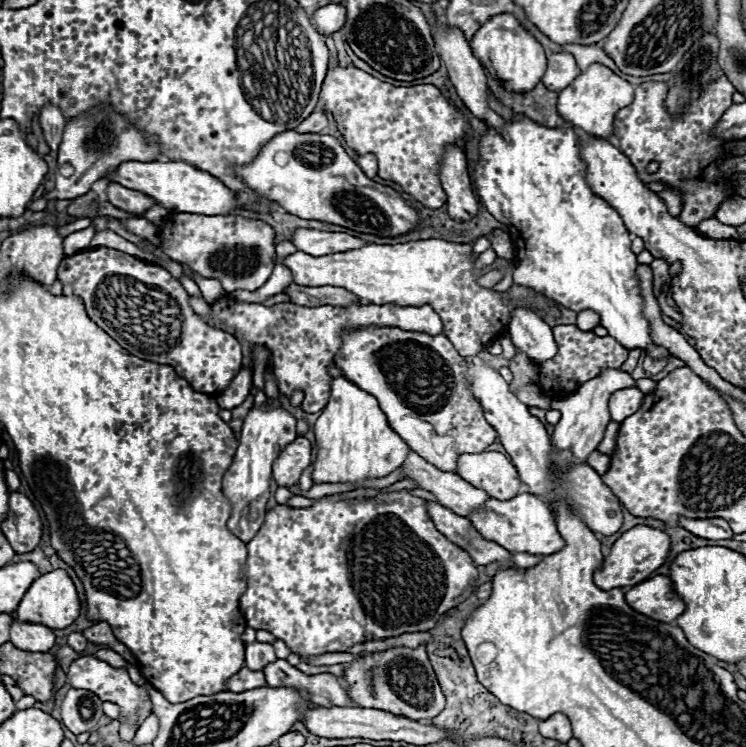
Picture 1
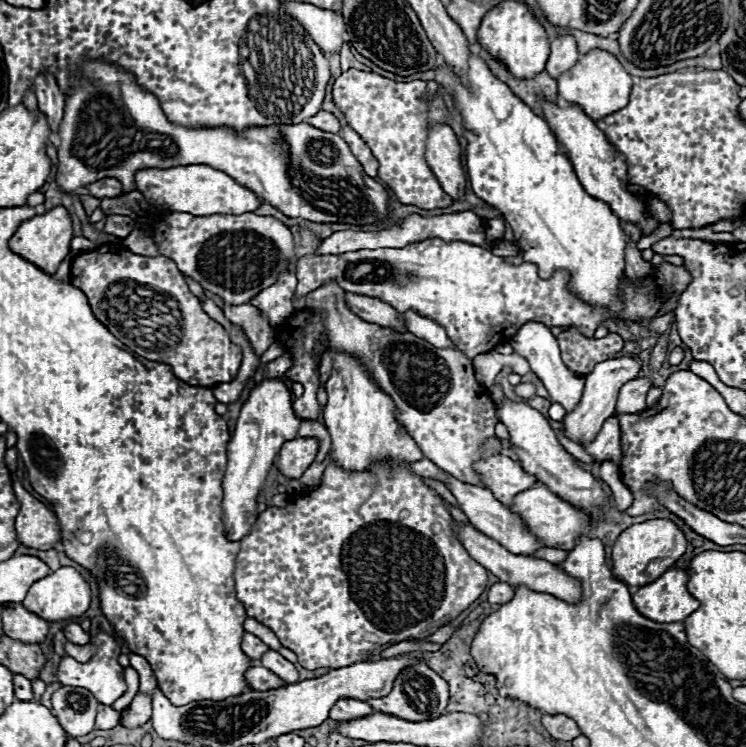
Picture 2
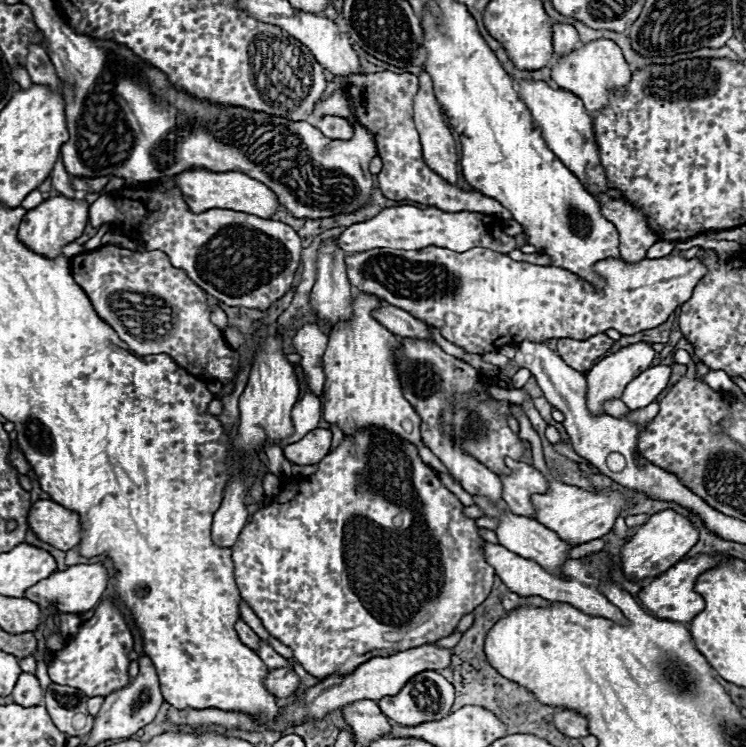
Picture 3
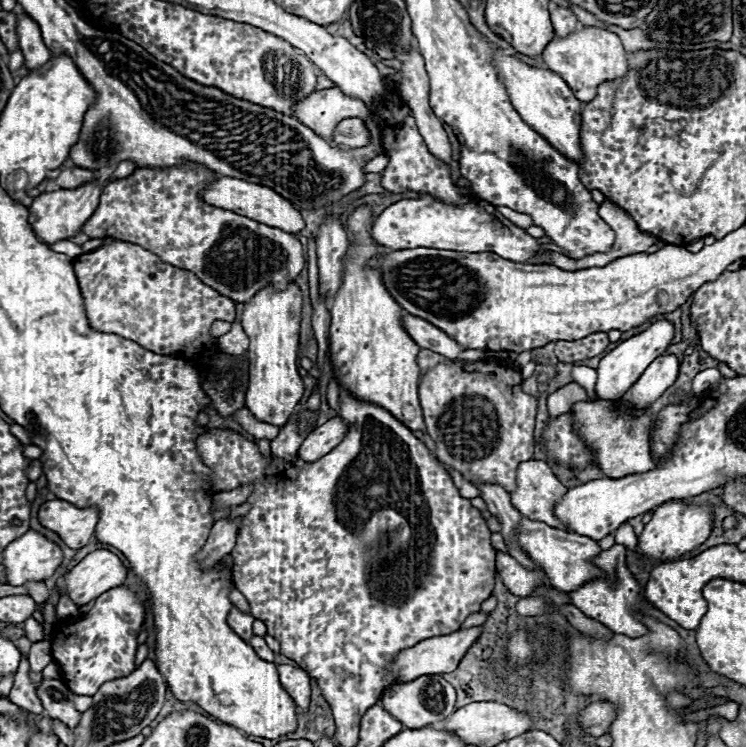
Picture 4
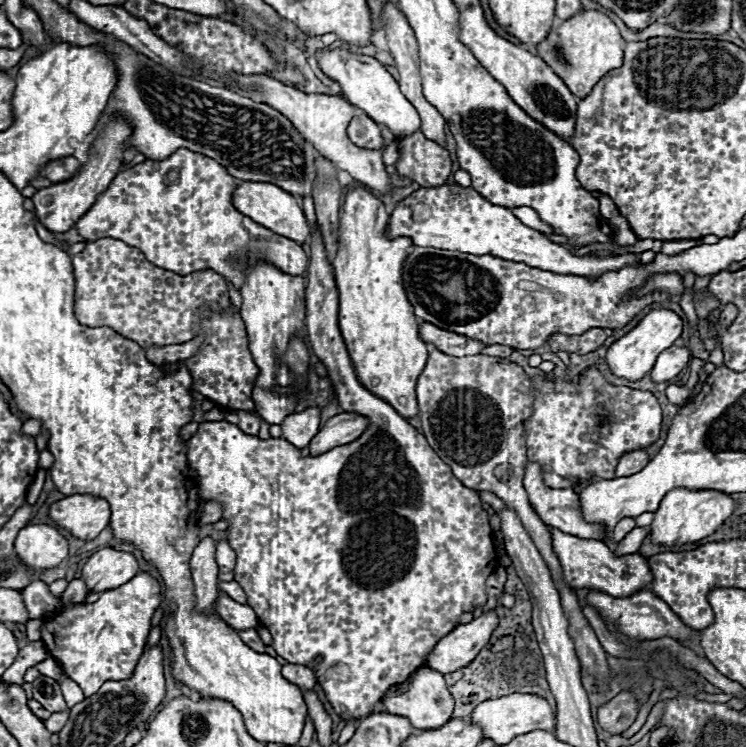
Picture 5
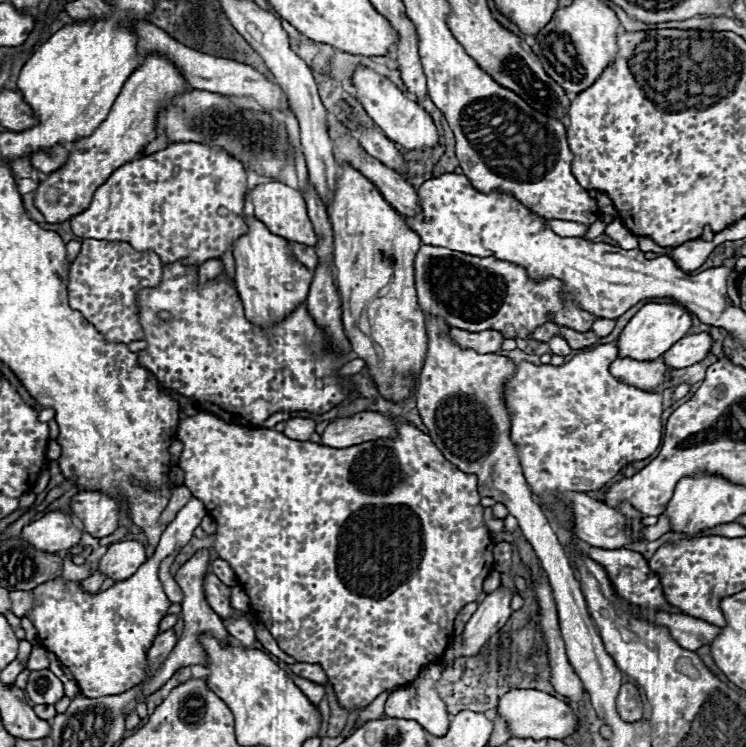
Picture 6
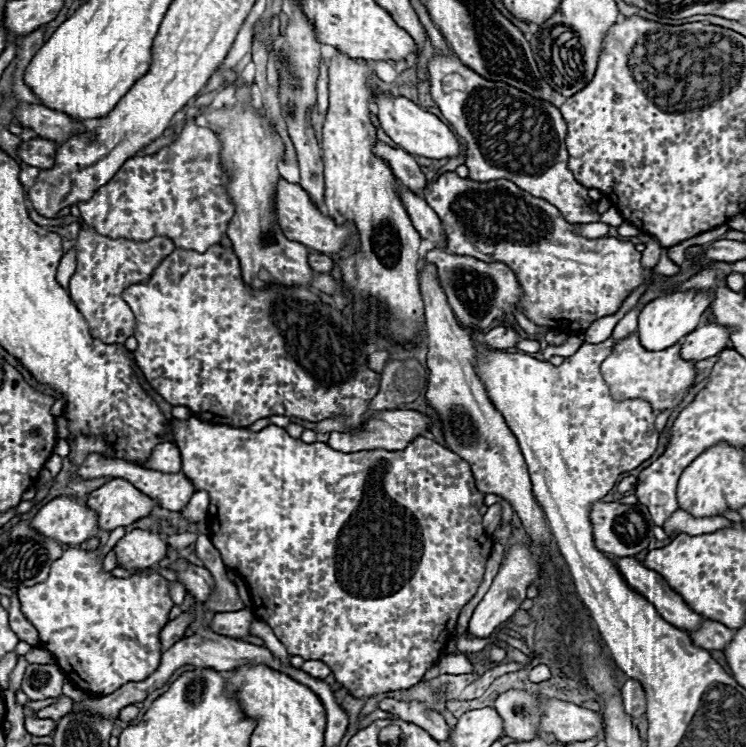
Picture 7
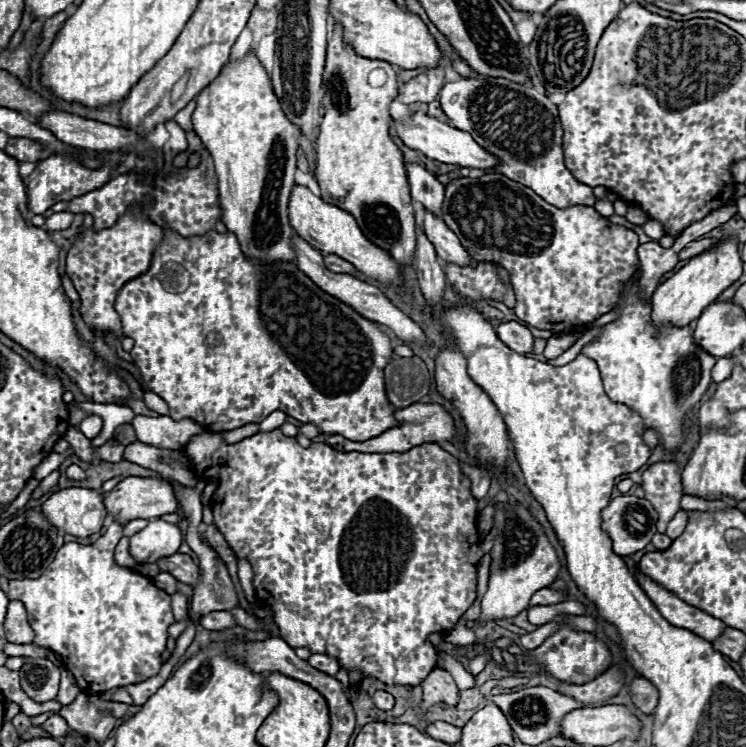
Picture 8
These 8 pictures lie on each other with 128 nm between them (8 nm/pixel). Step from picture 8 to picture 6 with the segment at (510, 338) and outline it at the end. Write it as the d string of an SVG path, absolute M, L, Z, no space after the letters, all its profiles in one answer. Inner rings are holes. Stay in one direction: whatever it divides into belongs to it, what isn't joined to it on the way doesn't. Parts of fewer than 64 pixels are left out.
M452 328L448 334L454 340L454 344L458 344L460 348L470 348L470 350L476 350L480 354L498 352L500 344L504 342L504 338L500 334L494 334L494 330L466 332L466 330L454 330Z

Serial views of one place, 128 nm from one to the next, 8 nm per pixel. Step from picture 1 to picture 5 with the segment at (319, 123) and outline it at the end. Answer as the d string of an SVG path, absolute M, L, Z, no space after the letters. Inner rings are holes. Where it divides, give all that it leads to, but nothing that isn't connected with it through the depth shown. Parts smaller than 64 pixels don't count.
M356 114L352 118L352 122L348 124L348 138L362 148L382 148L382 136L380 136L380 128L376 126L376 122L372 118L368 118L366 114Z

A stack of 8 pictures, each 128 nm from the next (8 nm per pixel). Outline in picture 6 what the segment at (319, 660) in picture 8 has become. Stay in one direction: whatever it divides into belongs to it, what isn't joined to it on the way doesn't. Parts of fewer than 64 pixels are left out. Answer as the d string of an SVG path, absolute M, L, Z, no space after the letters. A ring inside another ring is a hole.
M296 662L296 664L290 664L290 670L300 676L300 678L306 678L314 684L324 684L326 682L326 674L324 670L318 666L318 664L306 664L306 662Z

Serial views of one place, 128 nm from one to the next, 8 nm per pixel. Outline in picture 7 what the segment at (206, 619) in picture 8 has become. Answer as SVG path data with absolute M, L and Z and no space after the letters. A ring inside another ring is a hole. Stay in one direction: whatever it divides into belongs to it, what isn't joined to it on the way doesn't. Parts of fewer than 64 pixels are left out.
M250 608L236 610L236 612L216 612L210 622L210 628L224 636L244 638L250 634L252 620L254 620L254 612Z

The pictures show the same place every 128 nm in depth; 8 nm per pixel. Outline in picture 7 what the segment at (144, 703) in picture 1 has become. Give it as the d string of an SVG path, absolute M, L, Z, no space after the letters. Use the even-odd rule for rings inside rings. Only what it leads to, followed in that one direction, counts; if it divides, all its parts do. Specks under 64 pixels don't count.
M194 492L192 498L188 500L188 504L180 510L180 516L194 524L194 522L202 522L206 518L208 512L208 494L206 492ZM76 548L64 550L62 558L52 562L52 570L46 582L18 588L20 608L24 616L36 626L40 642L56 658L62 670L68 670L68 678L82 690L90 694L108 696L128 682L142 682L148 678L160 662L160 630L168 622L168 612L174 606L168 594L168 580L156 572L132 574L130 578L110 578L102 572L102 562L98 562L100 548L94 552L84 552Z

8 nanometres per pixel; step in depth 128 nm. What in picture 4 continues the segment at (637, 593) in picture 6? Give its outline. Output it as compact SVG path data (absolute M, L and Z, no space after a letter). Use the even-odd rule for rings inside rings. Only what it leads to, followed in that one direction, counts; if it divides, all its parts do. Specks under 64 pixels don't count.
M522 518L518 522L518 534L514 534L514 538L518 540L518 546L530 556L530 560L536 562L546 572L552 586L558 586L558 590L562 590L562 592L576 590L578 586L582 586L582 582L602 576L602 572L590 562L590 558L594 558L594 554L602 552L596 540L590 540L590 538L574 534L574 532L558 530L544 522L528 520L528 518ZM622 524L614 533L617 544L625 545L628 549L636 553L637 551L637 536L631 525Z

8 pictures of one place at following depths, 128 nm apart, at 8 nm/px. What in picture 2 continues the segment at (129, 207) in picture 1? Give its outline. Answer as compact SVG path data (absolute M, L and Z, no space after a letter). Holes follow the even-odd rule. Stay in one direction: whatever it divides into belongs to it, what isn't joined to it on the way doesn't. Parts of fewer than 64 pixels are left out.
M104 178L104 180L98 180L94 184L88 186L90 194L96 196L96 198L118 198L122 196L122 184L114 178Z

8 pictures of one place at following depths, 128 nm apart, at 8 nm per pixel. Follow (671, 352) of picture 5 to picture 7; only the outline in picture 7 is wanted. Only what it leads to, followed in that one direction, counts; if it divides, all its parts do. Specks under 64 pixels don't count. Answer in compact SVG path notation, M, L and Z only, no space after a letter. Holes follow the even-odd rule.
M704 324L684 336L680 356L684 360L706 360L710 356L720 354L730 342L730 328L720 324Z

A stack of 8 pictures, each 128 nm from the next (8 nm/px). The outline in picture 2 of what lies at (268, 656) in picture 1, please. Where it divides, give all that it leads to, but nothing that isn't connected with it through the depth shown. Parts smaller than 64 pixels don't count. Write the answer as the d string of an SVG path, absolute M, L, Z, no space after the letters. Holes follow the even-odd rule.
M244 634L244 638L242 638L242 652L244 652L248 658L260 660L262 654L266 654L268 650L270 650L270 648L268 648L260 638L256 638L254 634Z

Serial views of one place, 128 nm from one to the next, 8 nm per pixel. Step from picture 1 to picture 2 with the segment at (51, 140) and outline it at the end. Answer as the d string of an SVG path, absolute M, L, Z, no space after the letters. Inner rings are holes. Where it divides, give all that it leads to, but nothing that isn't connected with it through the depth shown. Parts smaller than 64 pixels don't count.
M40 74L34 82L34 88L38 96L38 108L46 114L52 134L56 134L64 114L64 94L58 90L58 84L50 74Z

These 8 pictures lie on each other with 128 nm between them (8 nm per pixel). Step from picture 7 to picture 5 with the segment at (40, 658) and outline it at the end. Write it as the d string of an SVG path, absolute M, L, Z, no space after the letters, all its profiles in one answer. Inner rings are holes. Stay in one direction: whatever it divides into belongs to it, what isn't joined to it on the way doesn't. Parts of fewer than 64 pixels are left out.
M46 658L46 660L44 660L44 662L40 662L36 668L38 668L38 672L40 672L42 676L54 678L54 680L58 680L58 678L60 678L60 674L62 674L62 668L58 666L58 662L56 662L54 658Z

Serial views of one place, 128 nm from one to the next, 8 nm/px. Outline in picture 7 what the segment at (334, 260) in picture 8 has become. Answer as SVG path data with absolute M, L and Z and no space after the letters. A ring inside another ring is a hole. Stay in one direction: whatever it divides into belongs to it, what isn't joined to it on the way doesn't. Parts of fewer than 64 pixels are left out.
M310 252L310 254L308 254L308 264L310 264L310 268L312 268L314 272L320 272L320 274L330 272L332 266L334 266L334 262L332 262L328 256L320 254L320 252Z

